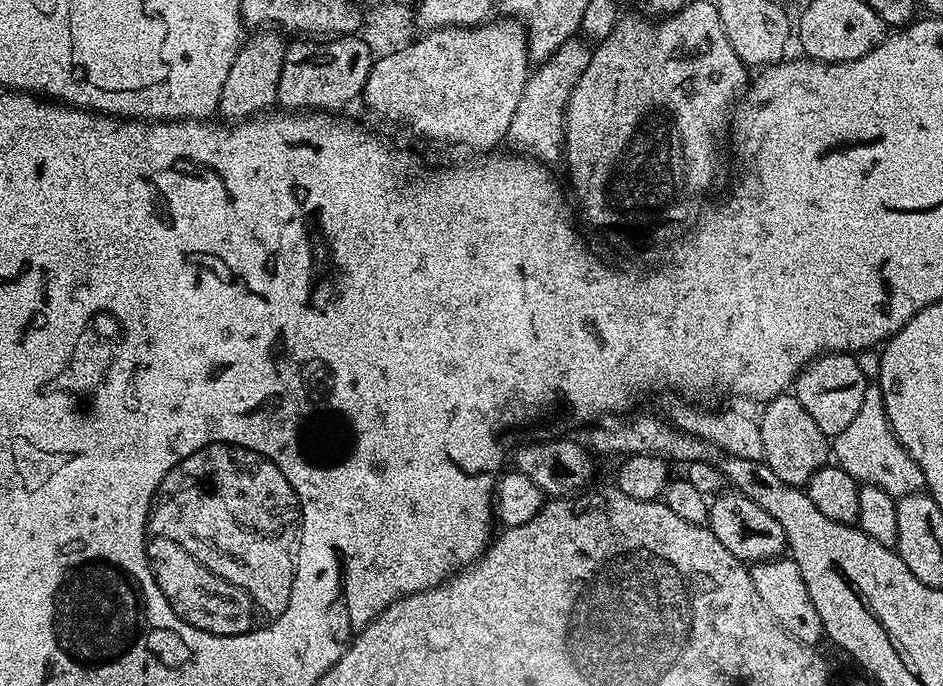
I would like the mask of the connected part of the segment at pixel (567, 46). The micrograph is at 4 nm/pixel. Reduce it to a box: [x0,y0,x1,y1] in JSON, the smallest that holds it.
[507,39,591,164]

